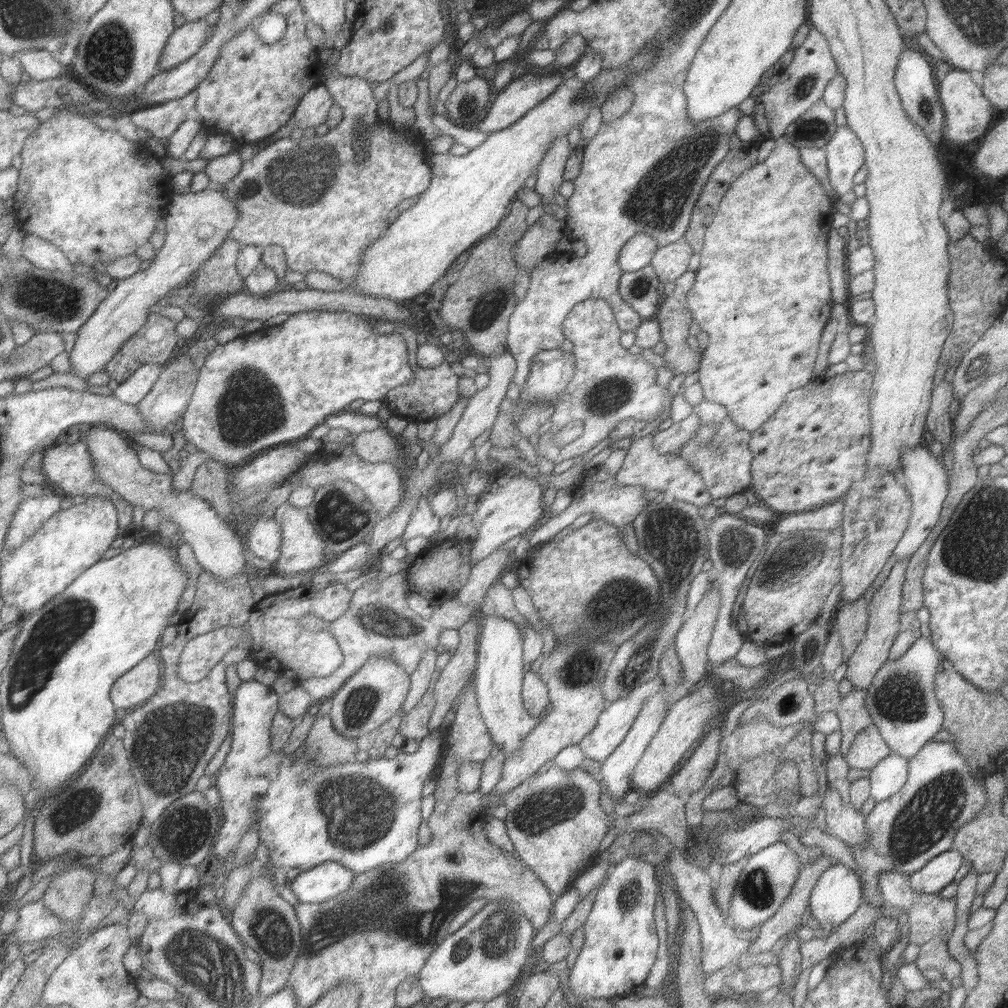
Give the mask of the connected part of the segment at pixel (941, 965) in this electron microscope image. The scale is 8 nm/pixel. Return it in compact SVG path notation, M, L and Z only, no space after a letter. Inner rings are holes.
M935 936L929 942L925 942L921 946L921 952L919 952L915 964L921 972L925 968L937 968L943 972L943 978L947 978L951 982L957 982L961 976L961 966L949 956L947 940L943 940L943 936Z

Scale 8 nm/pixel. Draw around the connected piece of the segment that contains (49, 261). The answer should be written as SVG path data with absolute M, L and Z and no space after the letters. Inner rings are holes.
M27 234L25 238L25 258L43 270L61 270L75 274L69 256L57 244L35 234Z

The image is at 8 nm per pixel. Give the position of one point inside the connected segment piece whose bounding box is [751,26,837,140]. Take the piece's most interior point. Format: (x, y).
(801, 84)

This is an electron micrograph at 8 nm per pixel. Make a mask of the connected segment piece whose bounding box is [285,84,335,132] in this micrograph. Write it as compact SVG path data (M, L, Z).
M319 84L303 98L303 104L299 104L295 116L285 124L285 130L293 132L297 128L305 130L305 128L317 128L321 124L327 124L333 106L335 100L329 88L325 84Z

